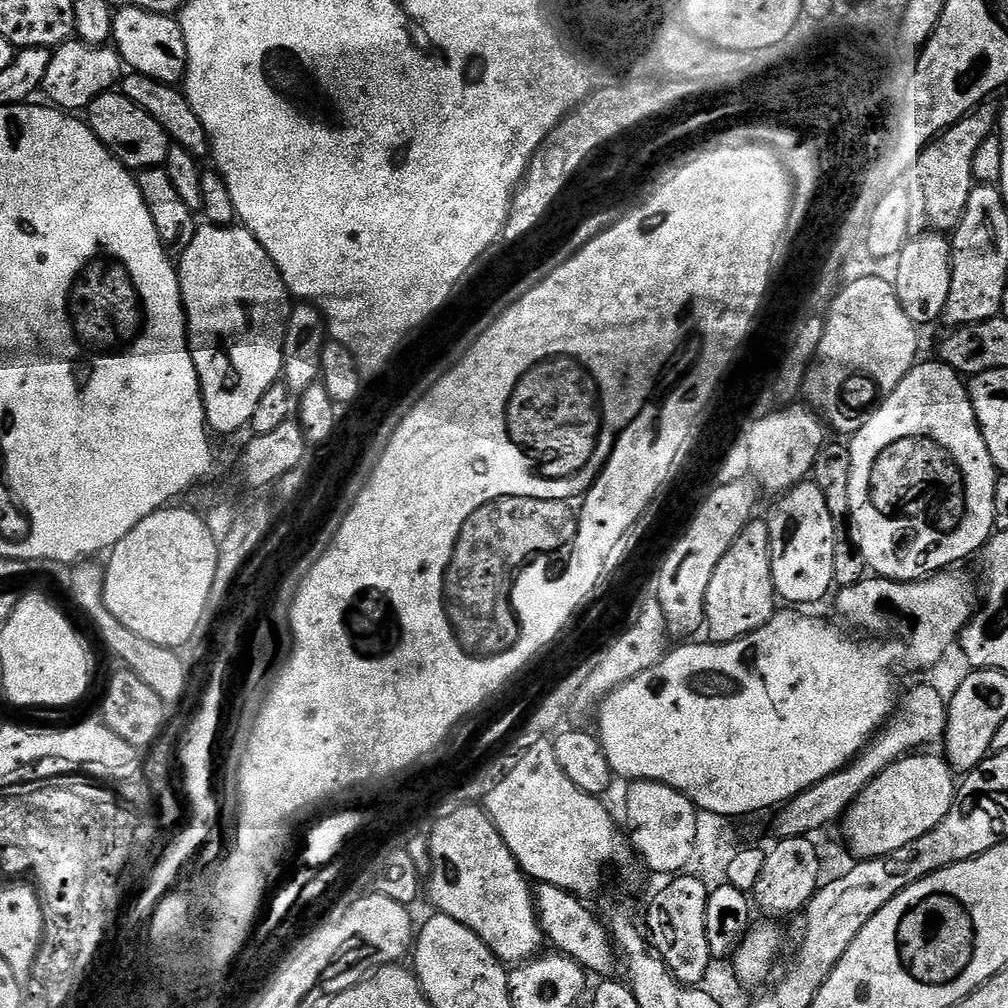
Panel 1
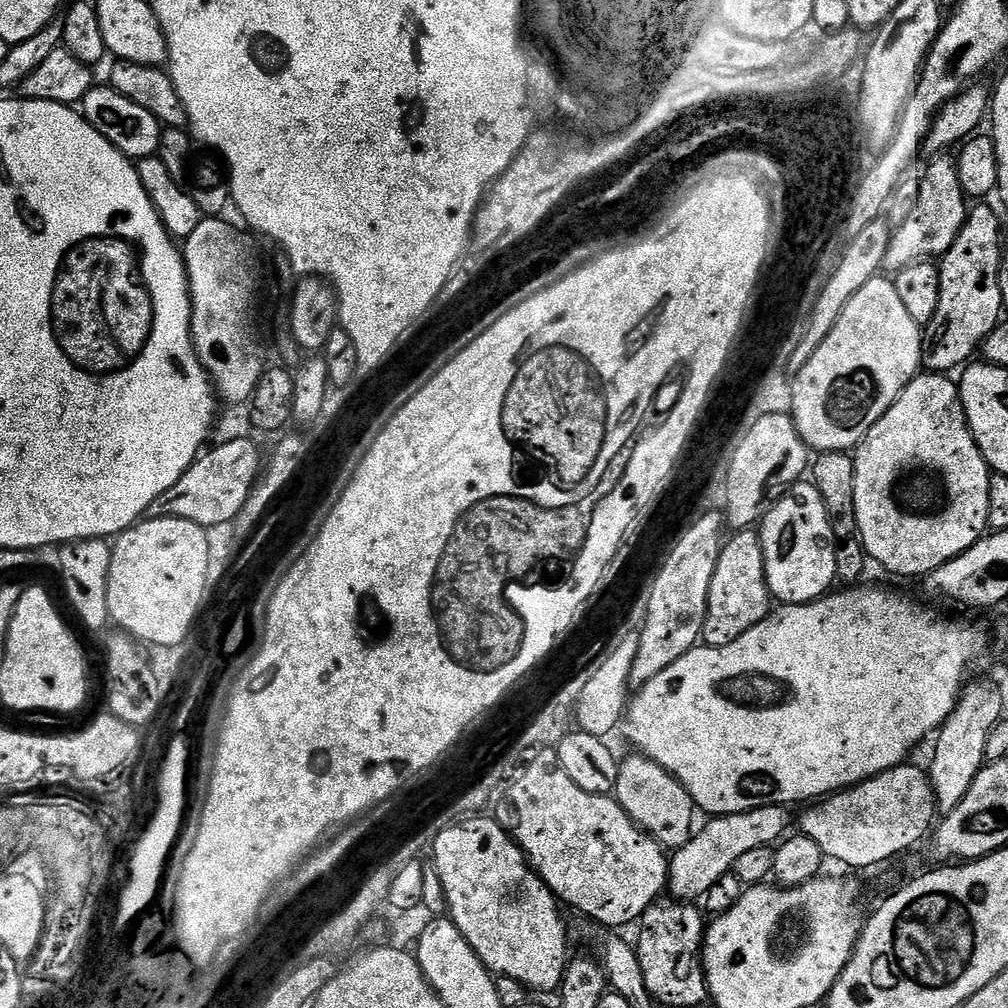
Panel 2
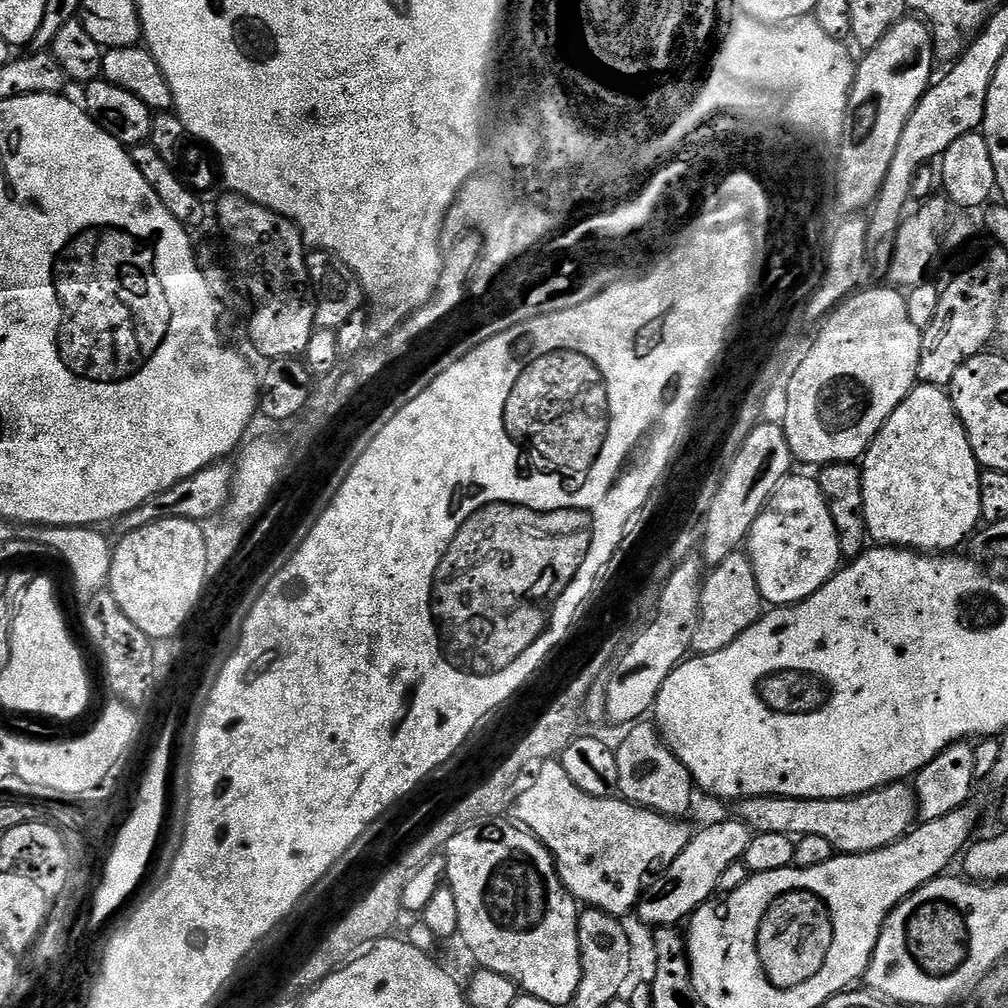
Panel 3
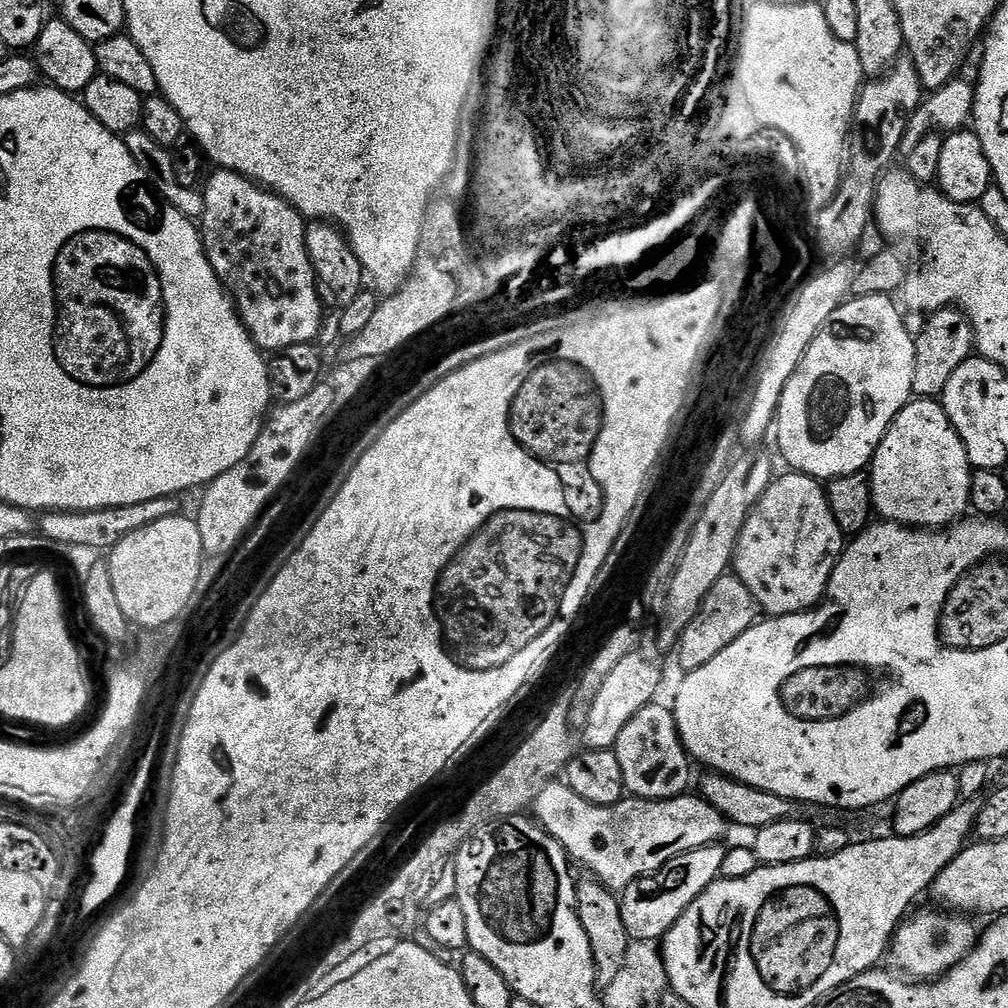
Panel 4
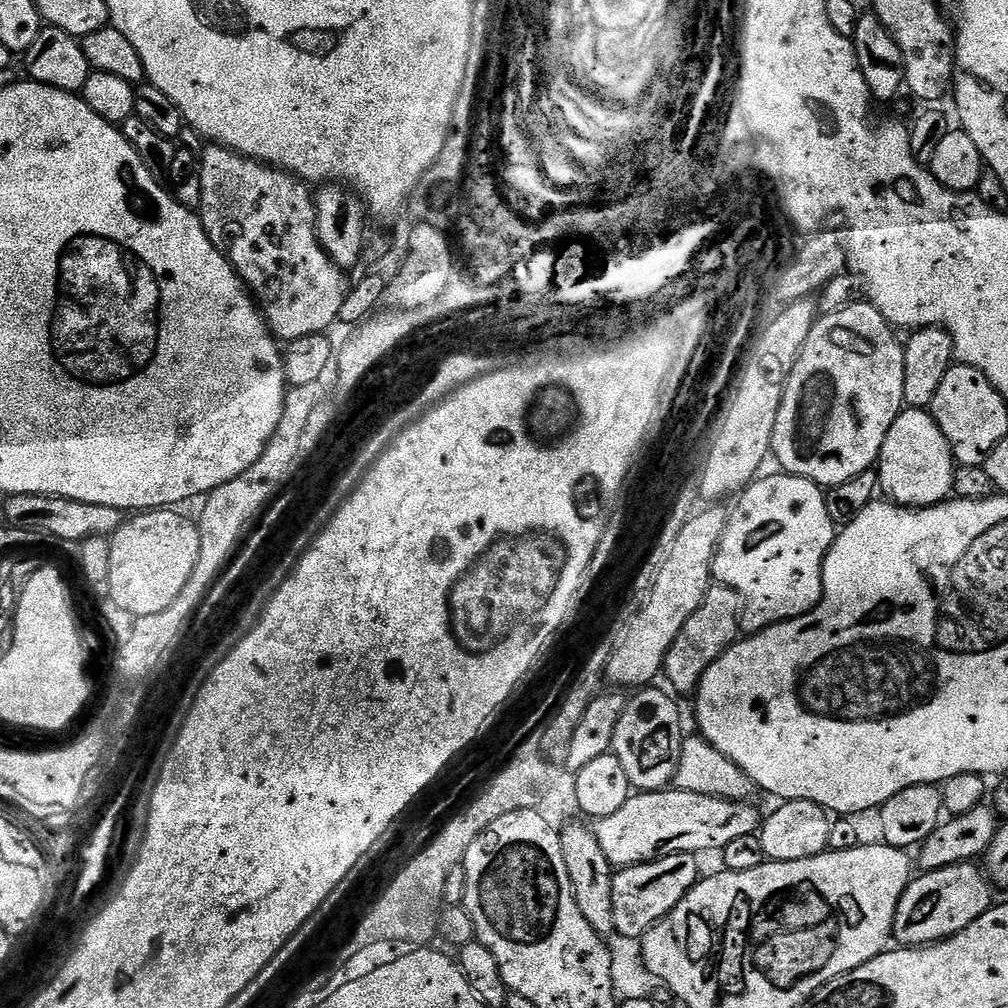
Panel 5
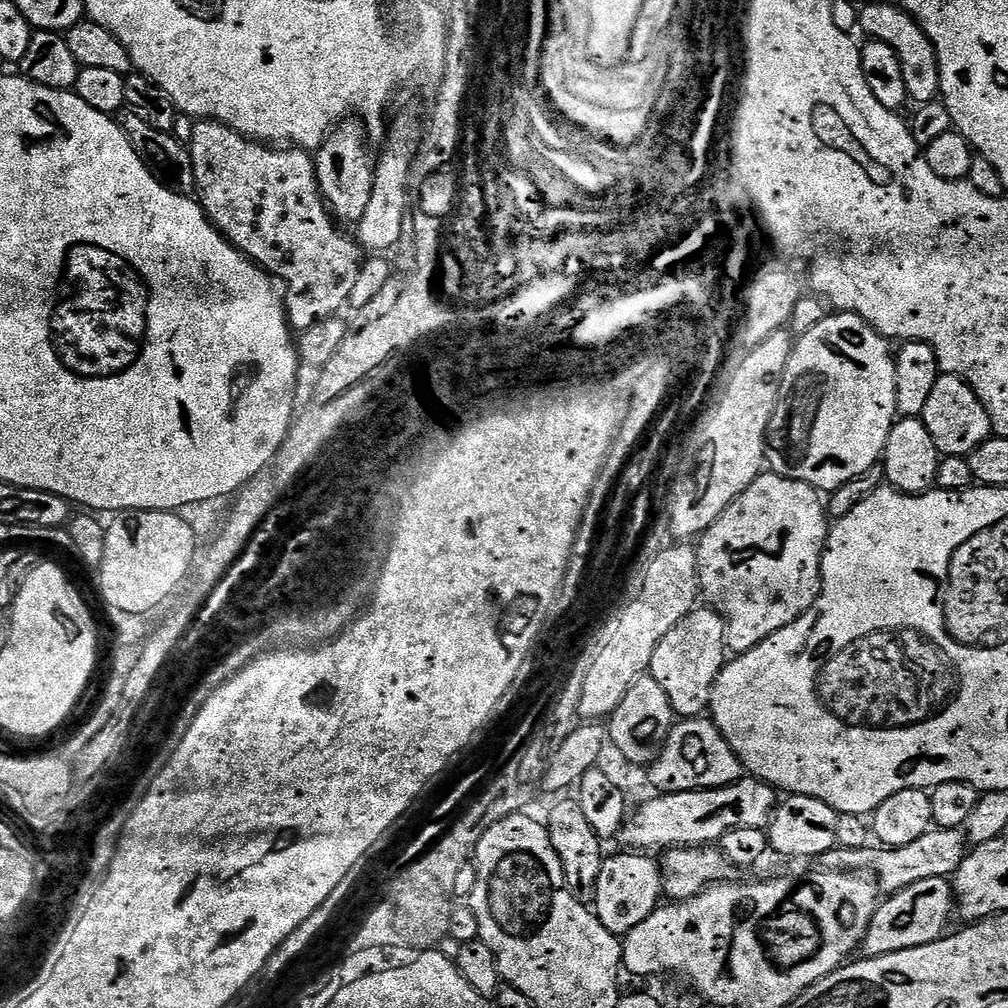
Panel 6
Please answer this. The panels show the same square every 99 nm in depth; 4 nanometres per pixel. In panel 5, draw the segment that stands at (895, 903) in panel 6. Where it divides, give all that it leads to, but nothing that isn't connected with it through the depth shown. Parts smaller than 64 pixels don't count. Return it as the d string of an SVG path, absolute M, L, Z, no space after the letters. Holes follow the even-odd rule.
M976 862L955 864L917 875L902 894L894 914L892 934L895 943L900 946L931 946L949 940L993 907L992 891L992 881L988 879L985 869Z

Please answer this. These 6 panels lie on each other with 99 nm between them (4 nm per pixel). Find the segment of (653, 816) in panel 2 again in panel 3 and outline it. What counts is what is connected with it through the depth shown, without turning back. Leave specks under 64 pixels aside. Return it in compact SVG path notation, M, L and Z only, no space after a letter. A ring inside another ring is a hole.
M637 722L627 729L624 741L615 745L618 762L618 792L629 804L637 808L649 808L669 818L687 817L692 808L694 785L692 776L682 766L682 762L660 739L655 723Z

